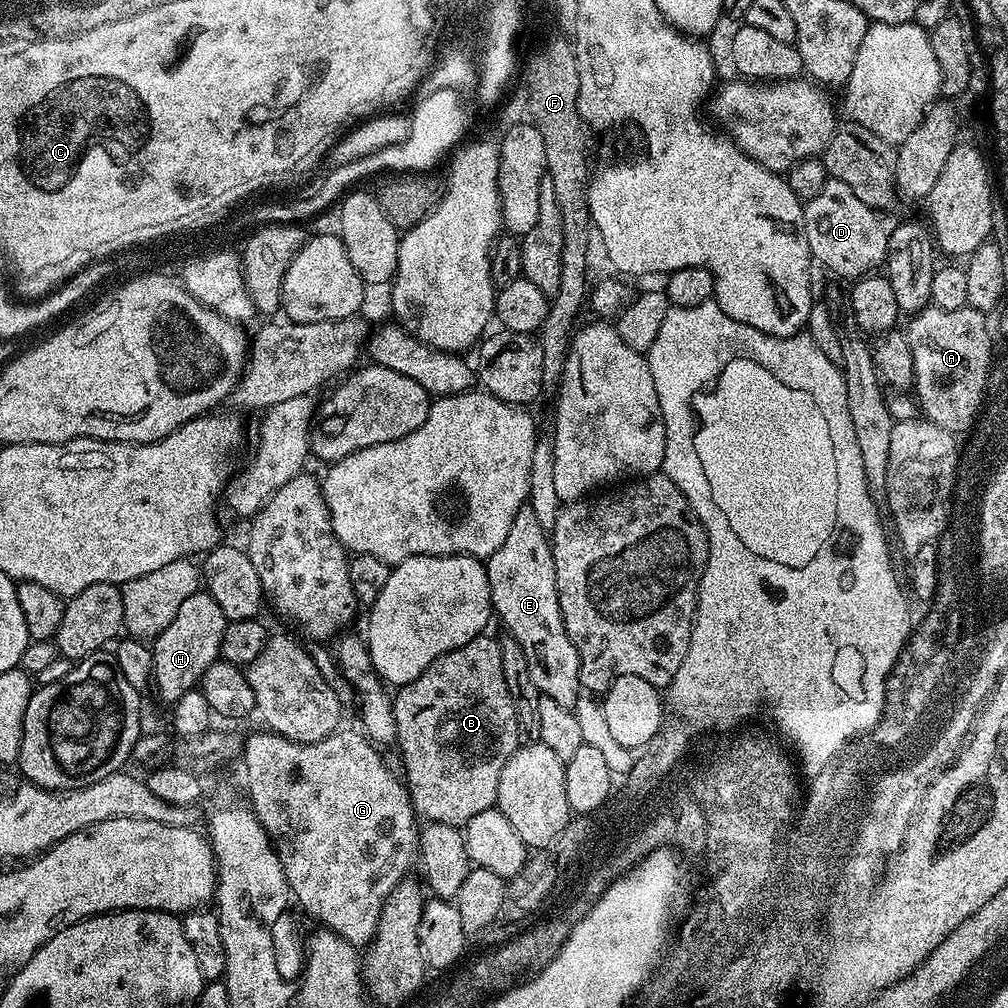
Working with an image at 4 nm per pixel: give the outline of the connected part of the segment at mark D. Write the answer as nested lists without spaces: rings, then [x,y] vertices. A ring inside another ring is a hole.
[[[829,178],[822,190],[804,204],[804,229],[813,257],[847,282],[875,273],[879,269],[876,267],[888,259],[889,234],[889,229],[876,216],[879,216],[877,209],[866,206],[846,182]]]

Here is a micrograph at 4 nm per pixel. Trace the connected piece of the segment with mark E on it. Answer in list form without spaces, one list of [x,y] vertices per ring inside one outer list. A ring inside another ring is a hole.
[[[525,506],[518,510],[518,514],[514,518],[514,522],[510,522],[510,530],[506,534],[506,542],[502,546],[498,546],[498,550],[494,550],[492,556],[487,557],[486,567],[488,570],[488,585],[490,586],[490,598],[492,599],[492,611],[500,620],[509,628],[511,639],[518,641],[522,646],[522,654],[526,654],[526,666],[530,666],[530,678],[534,678],[534,686],[540,692],[541,696],[546,698],[554,698],[554,701],[566,708],[575,709],[576,703],[582,695],[580,686],[580,659],[578,658],[578,650],[574,646],[574,642],[570,642],[570,638],[566,634],[566,626],[562,622],[562,610],[558,602],[558,586],[556,585],[556,575],[554,574],[554,558],[552,557],[552,541],[549,533],[544,530],[541,522],[534,516],[534,510]]]

